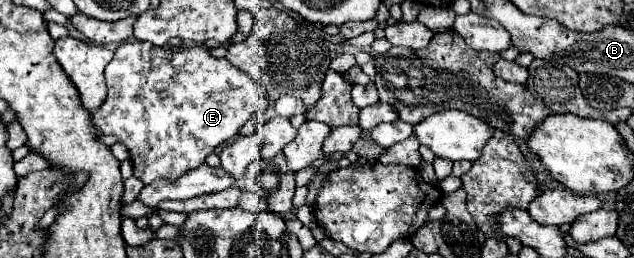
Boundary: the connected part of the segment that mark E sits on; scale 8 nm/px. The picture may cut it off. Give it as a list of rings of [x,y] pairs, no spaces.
[[[123,42],[115,50],[115,58],[105,68],[107,100],[93,114],[93,124],[101,134],[113,134],[131,154],[135,176],[143,184],[151,184],[157,178],[175,180],[183,172],[197,168],[221,142],[231,140],[241,126],[257,112],[269,108],[265,88],[227,62],[227,58],[215,58],[205,46],[193,46],[183,52],[171,52],[161,46],[149,46],[149,42]]]

